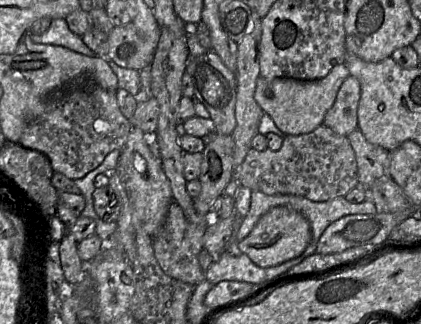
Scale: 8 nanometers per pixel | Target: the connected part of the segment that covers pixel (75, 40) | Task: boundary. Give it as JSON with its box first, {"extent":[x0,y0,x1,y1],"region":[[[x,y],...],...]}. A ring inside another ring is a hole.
{"extent":[30,18,98,57],"region":[[[65,18],[52,19],[49,28],[45,32],[31,34],[30,38],[36,44],[62,46],[89,57],[98,56],[86,46],[80,36],[69,29]]]}

